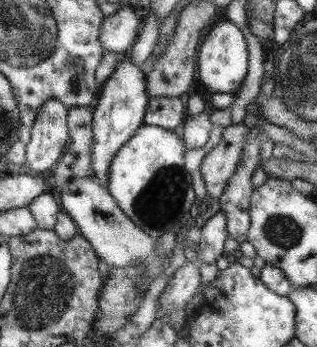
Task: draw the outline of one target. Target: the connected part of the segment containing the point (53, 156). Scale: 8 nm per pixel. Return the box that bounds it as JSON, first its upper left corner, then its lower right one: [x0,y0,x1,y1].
[27,100,71,173]

